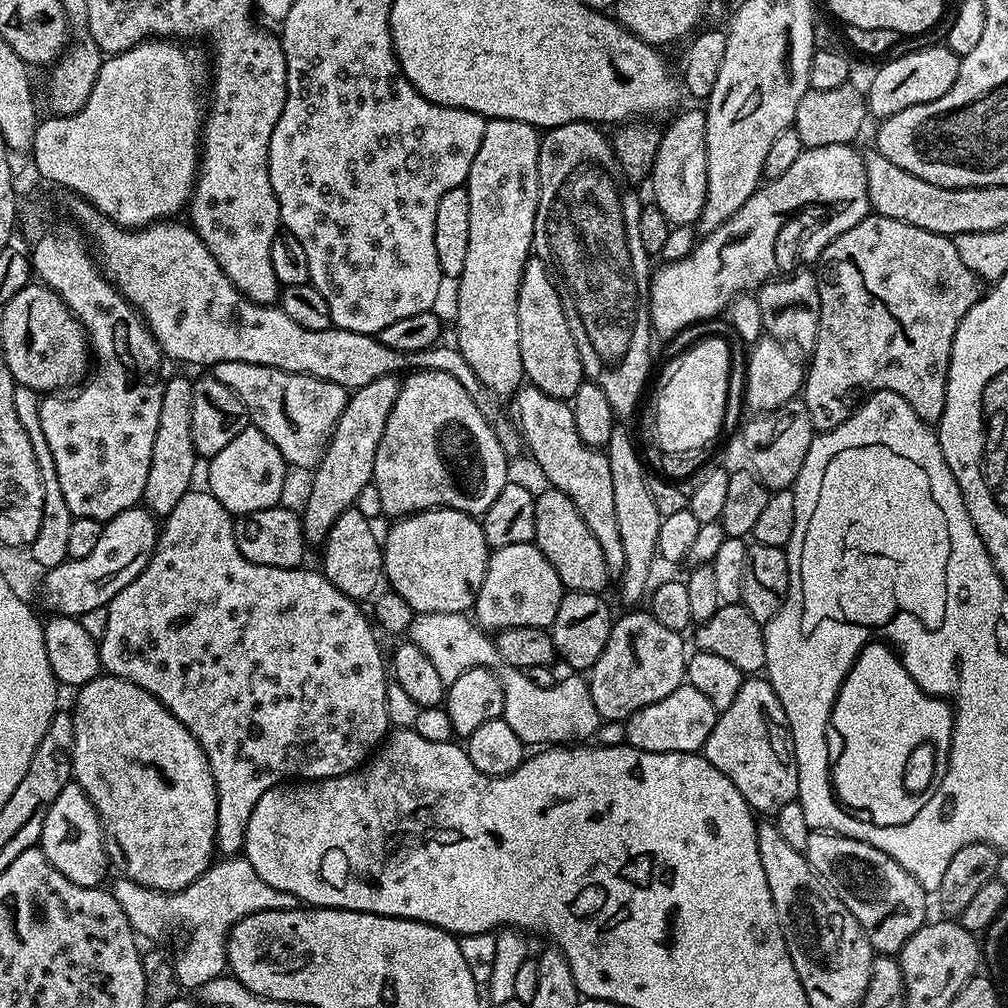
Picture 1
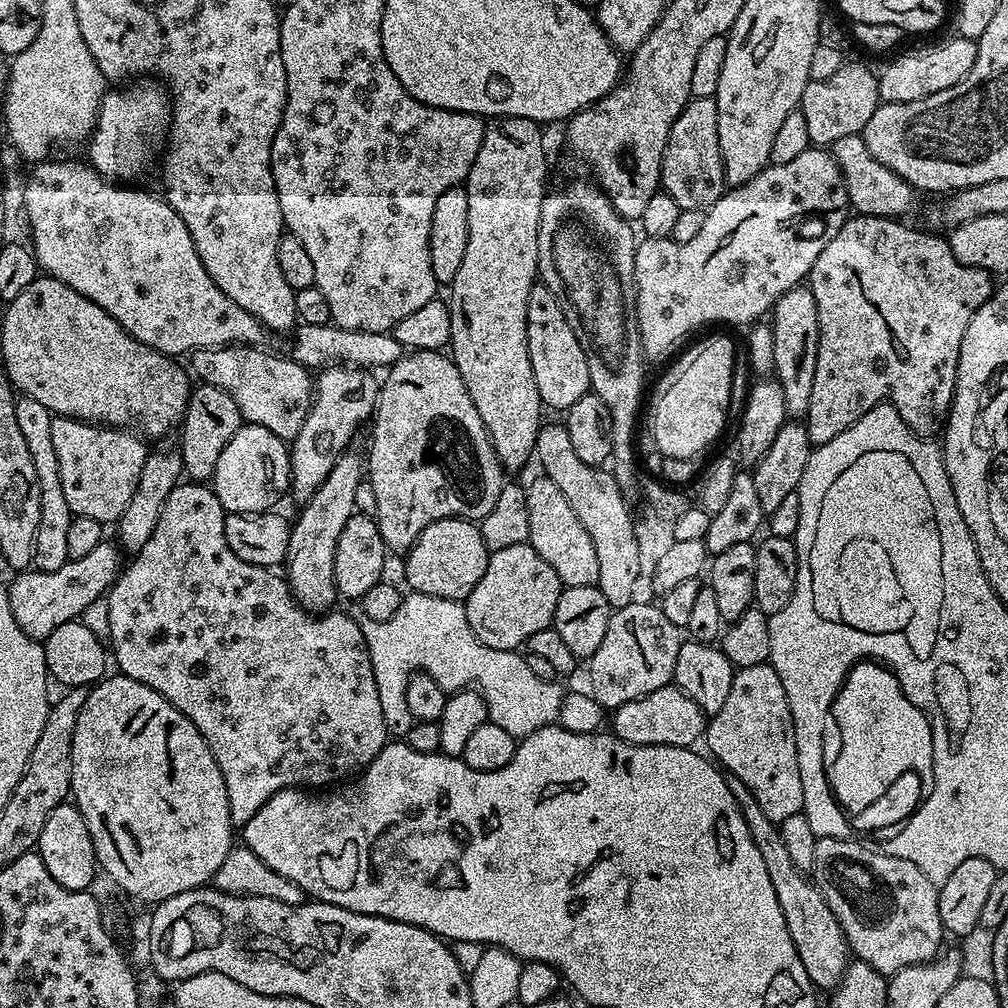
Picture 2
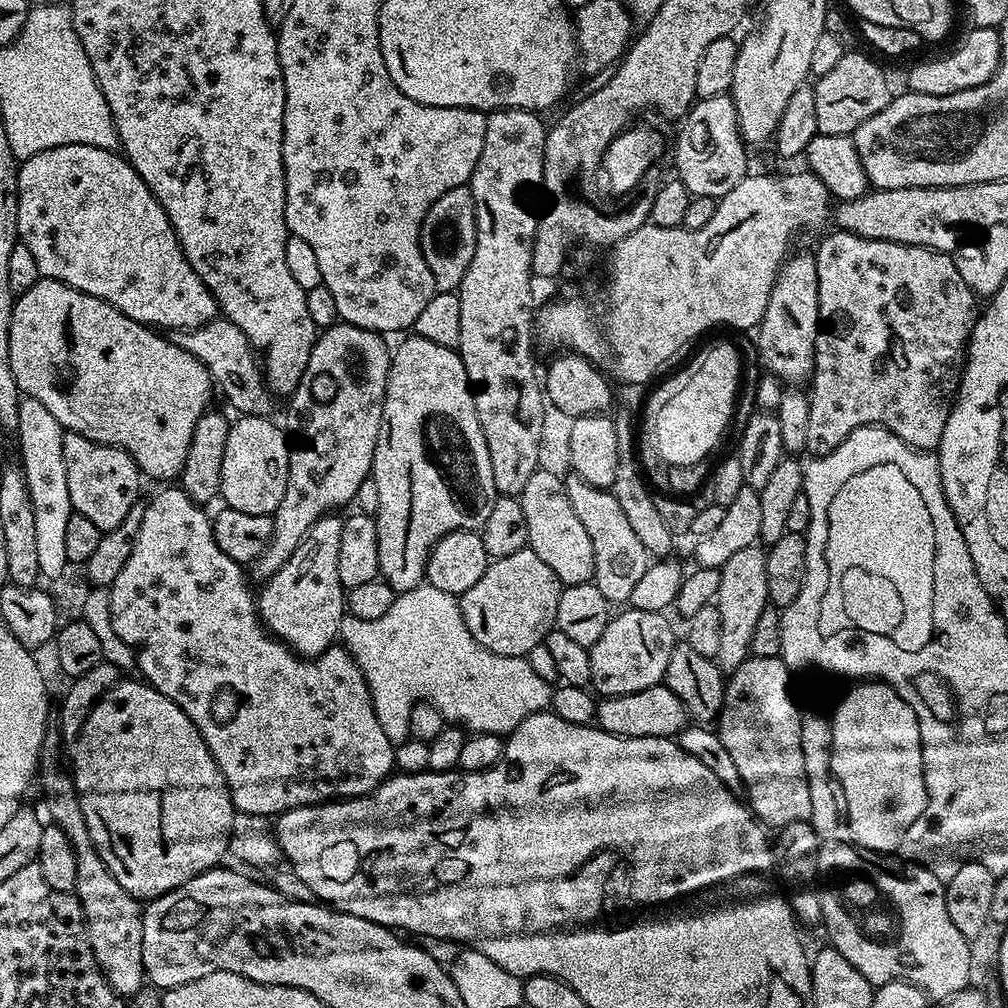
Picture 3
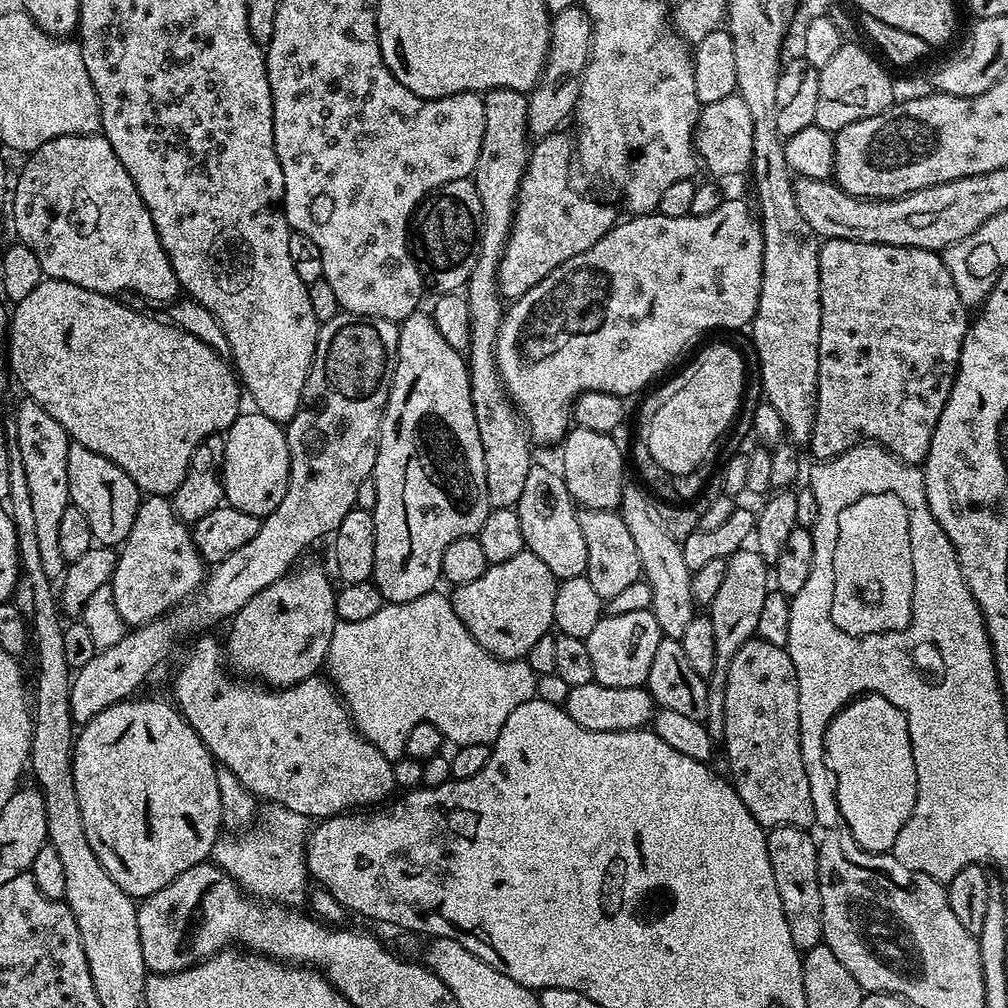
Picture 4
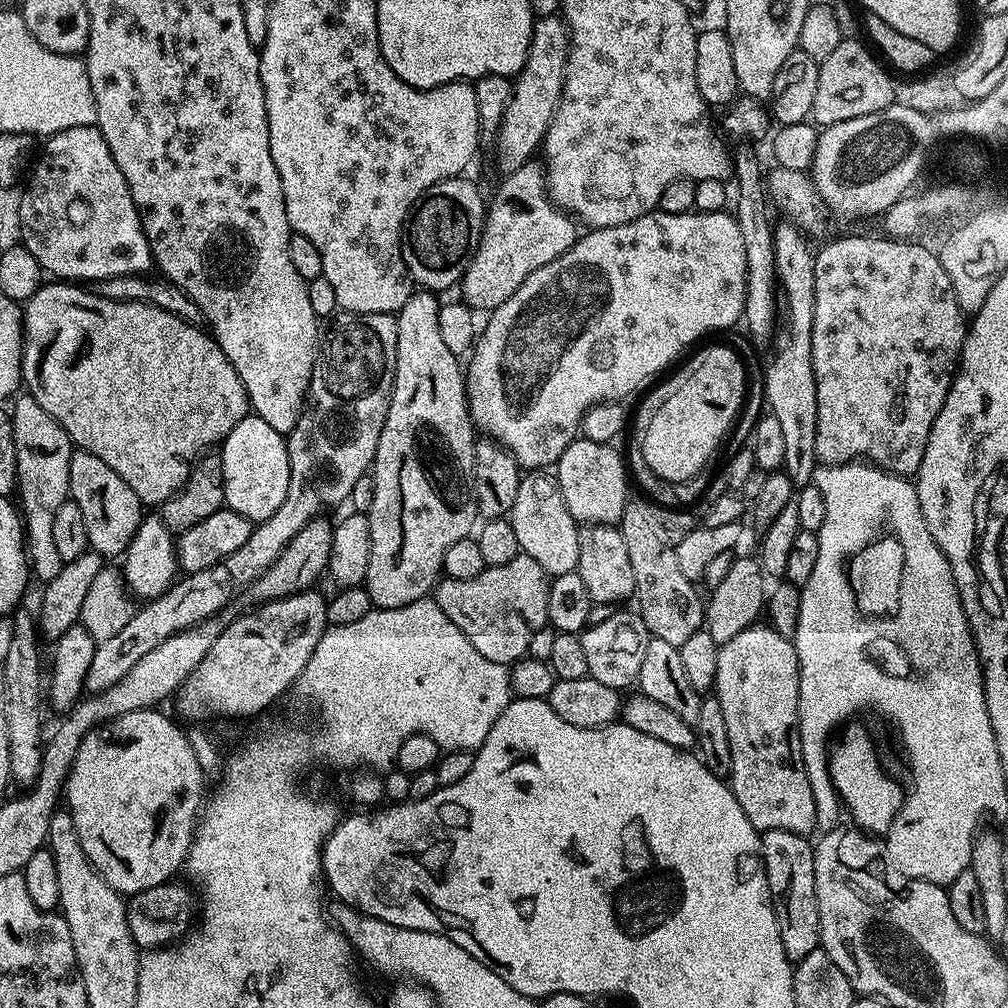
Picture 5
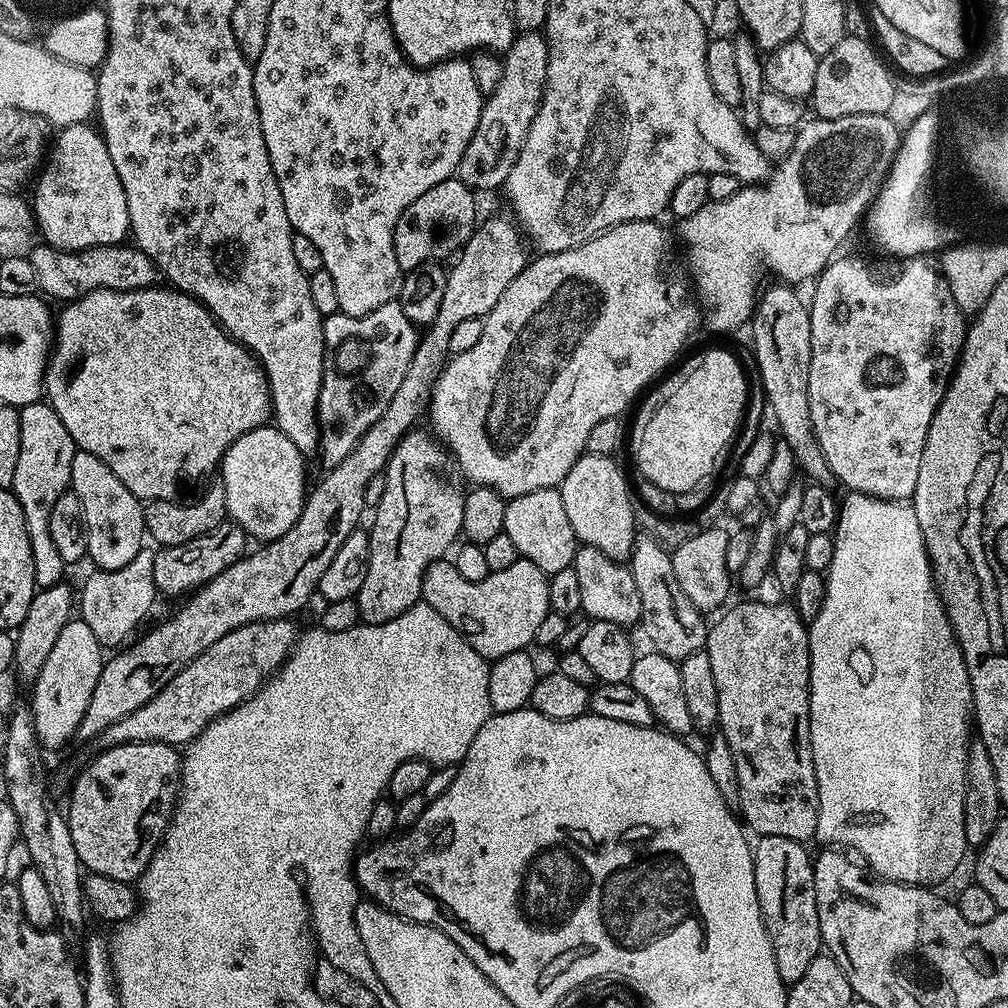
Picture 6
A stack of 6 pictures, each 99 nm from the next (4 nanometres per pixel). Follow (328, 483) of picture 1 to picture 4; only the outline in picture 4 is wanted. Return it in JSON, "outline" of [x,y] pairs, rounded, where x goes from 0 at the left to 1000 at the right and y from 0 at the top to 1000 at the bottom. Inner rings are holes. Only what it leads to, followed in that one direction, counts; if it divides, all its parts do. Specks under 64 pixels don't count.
{"outline":[[[310,560],[297,563],[285,567],[280,573],[276,573],[276,577],[252,589],[252,593],[248,593],[248,597],[244,597],[244,601],[240,601],[240,605],[236,605],[228,615],[230,624],[226,627],[226,639],[224,635],[225,654],[234,655],[243,672],[271,683],[286,683],[289,679],[295,679],[314,670],[322,662],[327,633],[331,629],[331,621],[335,618],[334,584],[329,583],[324,569]]]}

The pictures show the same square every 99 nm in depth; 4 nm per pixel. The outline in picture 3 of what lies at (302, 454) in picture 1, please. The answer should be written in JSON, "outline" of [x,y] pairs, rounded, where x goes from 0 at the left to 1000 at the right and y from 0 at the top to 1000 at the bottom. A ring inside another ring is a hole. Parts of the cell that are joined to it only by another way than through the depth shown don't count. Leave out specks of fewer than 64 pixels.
{"outline":[[[215,315],[197,321],[194,325],[185,325],[178,330],[177,340],[185,351],[192,351],[200,363],[210,372],[210,380],[220,392],[226,396],[228,404],[238,413],[266,413],[269,410],[271,390],[267,389],[262,380],[262,370],[259,358],[256,356],[255,346],[232,323],[232,319]]]}

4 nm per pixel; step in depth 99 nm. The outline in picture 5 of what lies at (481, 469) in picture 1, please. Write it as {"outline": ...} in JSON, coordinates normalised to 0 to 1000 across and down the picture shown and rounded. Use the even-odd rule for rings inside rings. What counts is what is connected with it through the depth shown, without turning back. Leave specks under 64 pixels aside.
{"outline":[[[413,288],[406,293],[405,298],[397,305],[393,313],[393,330],[395,331],[395,339],[393,340],[393,381],[389,384],[389,398],[385,404],[385,414],[381,420],[379,431],[375,435],[373,454],[367,465],[367,471],[371,474],[371,494],[367,506],[363,510],[365,525],[367,526],[367,562],[363,565],[360,582],[365,584],[365,592],[369,594],[369,598],[373,603],[398,603],[412,595],[422,594],[438,574],[442,546],[446,546],[446,542],[450,542],[450,538],[461,535],[469,527],[474,516],[472,491],[468,488],[468,474],[472,467],[474,440],[473,438],[468,438],[470,422],[464,412],[462,381],[458,374],[457,358],[450,351],[446,351],[446,346],[440,342],[438,331],[435,328],[437,304],[438,299],[428,289]]]}

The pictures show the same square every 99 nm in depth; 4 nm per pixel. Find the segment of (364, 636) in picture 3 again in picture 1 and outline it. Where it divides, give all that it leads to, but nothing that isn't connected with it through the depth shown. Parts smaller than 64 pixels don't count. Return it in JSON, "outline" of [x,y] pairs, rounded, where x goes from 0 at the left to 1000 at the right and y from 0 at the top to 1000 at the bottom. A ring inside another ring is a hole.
{"outline":[[[423,607],[414,610],[409,616],[407,635],[420,645],[423,653],[427,653],[427,657],[431,657],[431,662],[435,664],[435,670],[440,674],[441,680],[448,679],[450,673],[454,673],[454,669],[462,669],[462,665],[491,664],[497,658],[491,634],[477,623],[467,610],[459,607],[450,609]],[[497,662],[494,670],[498,677],[498,688],[500,689],[500,708],[499,713],[514,728],[514,732],[521,740],[560,740],[564,736],[583,736],[587,729],[597,721],[597,715],[593,704],[589,700],[589,692],[585,692],[582,674],[575,669],[563,669],[561,673],[553,674],[552,680],[548,683],[530,681],[526,677],[523,666]]]}

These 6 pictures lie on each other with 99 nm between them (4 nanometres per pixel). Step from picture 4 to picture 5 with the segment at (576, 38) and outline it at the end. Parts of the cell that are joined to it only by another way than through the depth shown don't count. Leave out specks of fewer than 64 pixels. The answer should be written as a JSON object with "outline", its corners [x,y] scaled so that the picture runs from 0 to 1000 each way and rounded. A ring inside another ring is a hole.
{"outline":[[[555,15],[533,19],[528,26],[528,41],[524,46],[524,57],[510,76],[508,95],[496,116],[492,135],[492,167],[503,173],[521,166],[528,154],[533,154],[544,123],[552,111],[558,94],[560,61],[564,46],[562,29]]]}

